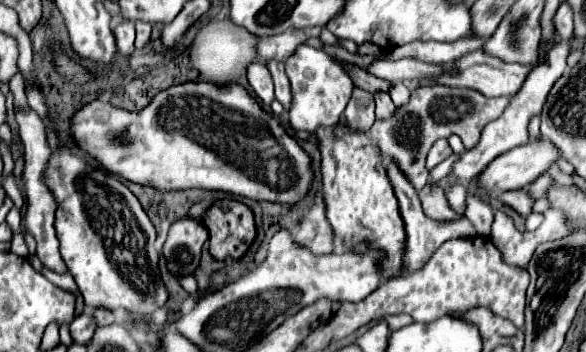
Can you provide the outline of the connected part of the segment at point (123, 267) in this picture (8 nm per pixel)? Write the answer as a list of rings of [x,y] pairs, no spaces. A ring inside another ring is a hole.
[[[66,148],[52,154],[44,182],[58,200],[54,226],[60,240],[60,254],[68,272],[74,276],[84,304],[90,308],[106,308],[110,312],[126,310],[134,316],[150,316],[154,310],[162,308],[168,302],[168,290],[158,268],[160,254],[154,248],[156,230],[138,198],[114,174],[108,176],[98,164],[88,164],[84,158],[66,152]]]

